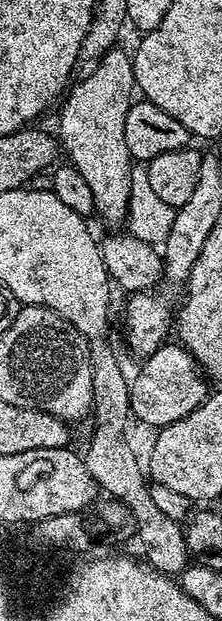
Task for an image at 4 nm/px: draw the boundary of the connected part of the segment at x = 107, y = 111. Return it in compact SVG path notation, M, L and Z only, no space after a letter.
M120 50L107 51L85 79L77 78L71 84L68 100L66 95L59 104L58 142L66 159L68 155L67 162L76 167L90 184L94 193L95 214L101 215L108 223L123 224L128 217L134 166L130 149L126 149L126 113L133 102L132 91L134 95L137 85L129 52Z

